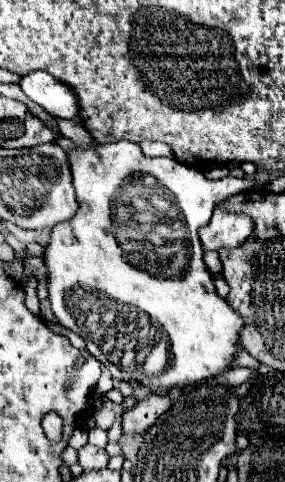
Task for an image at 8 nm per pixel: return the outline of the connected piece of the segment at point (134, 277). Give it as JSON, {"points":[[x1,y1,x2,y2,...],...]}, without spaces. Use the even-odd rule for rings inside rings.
{"points":[[129,140,91,144,87,148,75,146,67,152,67,158,79,210,71,220,53,226,51,240,43,252,45,266,49,270,49,302,57,322,83,336,89,354,93,354,115,380,143,384,153,392,161,392,163,388,183,388,199,380,221,376,221,372,231,366,243,320,223,298,217,296,213,278,203,264,203,250,197,230,211,220,213,208,219,202,239,192,261,190,269,184,269,180,235,176,209,180,201,170,191,168,175,158,147,158,141,146],[157,178,171,178,171,188,163,186,163,182],[131,196,145,196,145,220,135,210],[113,300,139,308,147,316,113,310],[155,348,159,348,163,368,155,374,147,374,147,358]]}

